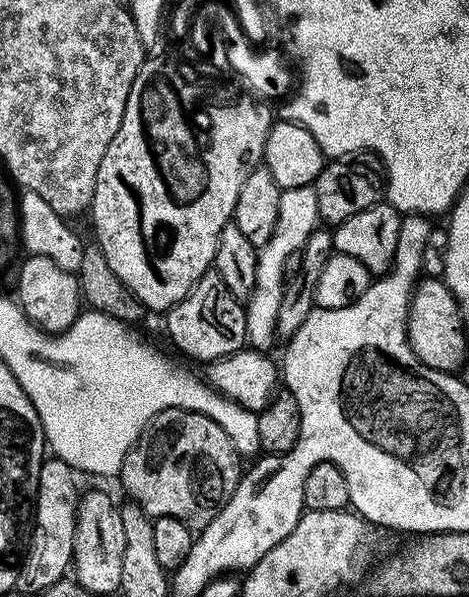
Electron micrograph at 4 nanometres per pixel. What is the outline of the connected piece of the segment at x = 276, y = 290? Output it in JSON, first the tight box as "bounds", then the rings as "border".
{"bounds":[244,185,320,352],"border":[[[315,185],[280,191],[278,220],[274,224],[274,232],[270,236],[270,240],[266,240],[266,244],[257,249],[254,288],[246,301],[244,312],[248,342],[261,352],[271,351],[272,341],[277,341],[278,338],[276,325],[278,324],[278,308],[282,305],[282,296],[286,285],[284,276],[286,256],[290,256],[290,252],[304,249],[306,240],[312,235],[313,230],[317,229],[320,221]]]}

